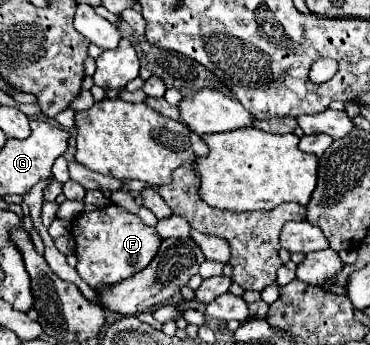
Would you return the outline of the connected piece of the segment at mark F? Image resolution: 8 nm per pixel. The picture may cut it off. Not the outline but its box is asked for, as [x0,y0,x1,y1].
[71,204,163,288]

